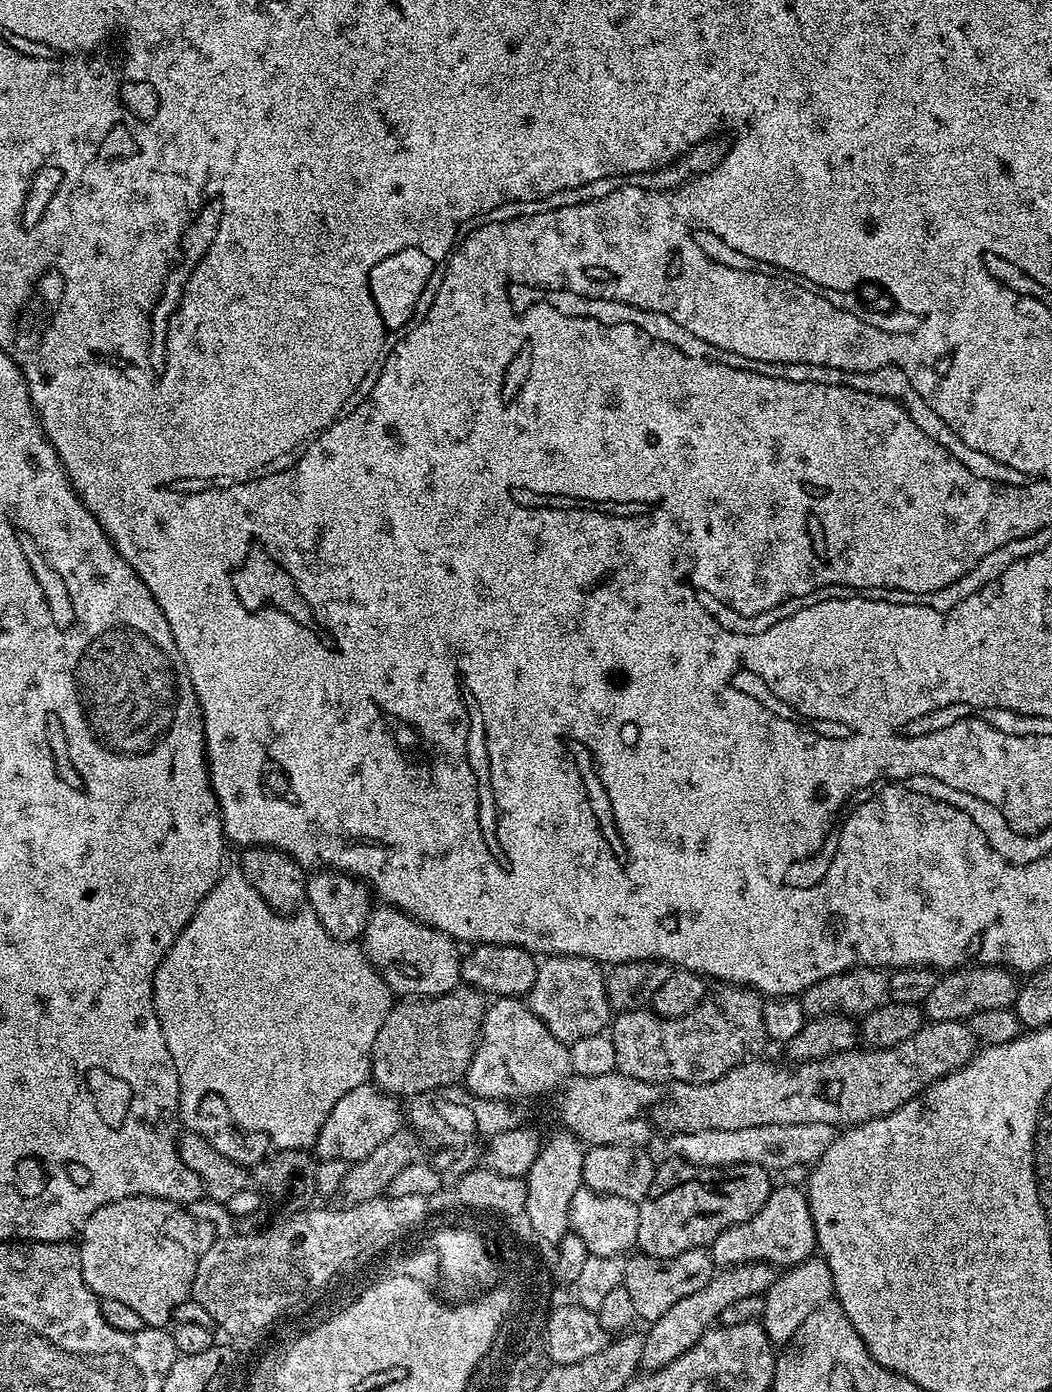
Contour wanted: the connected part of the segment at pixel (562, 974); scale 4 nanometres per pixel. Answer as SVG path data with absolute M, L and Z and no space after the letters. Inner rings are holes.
M549 956L539 961L534 986L526 997L526 1003L554 1038L570 1046L580 1038L601 1035L613 1019L604 985L605 975L605 969L590 958Z

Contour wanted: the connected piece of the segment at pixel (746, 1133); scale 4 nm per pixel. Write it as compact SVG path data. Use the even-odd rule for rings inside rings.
M826 1122L809 1124L771 1124L770 1126L746 1126L742 1130L702 1130L701 1132L677 1132L669 1135L668 1148L673 1157L689 1160L707 1168L728 1168L731 1164L757 1164L769 1170L781 1170L788 1166L811 1166L834 1142L837 1129Z

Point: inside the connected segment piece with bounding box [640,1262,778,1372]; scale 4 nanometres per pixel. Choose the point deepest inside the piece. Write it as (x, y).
(684, 1325)

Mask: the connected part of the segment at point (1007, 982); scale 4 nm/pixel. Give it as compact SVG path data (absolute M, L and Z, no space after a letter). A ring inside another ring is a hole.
M961 966L948 970L937 979L934 990L924 999L922 1005L925 1017L929 1021L963 1020L982 1010L1002 1010L1012 1008L1020 992L1021 981L1017 973L1003 966Z

